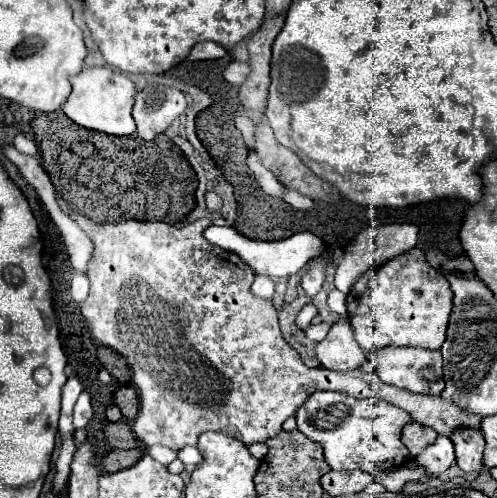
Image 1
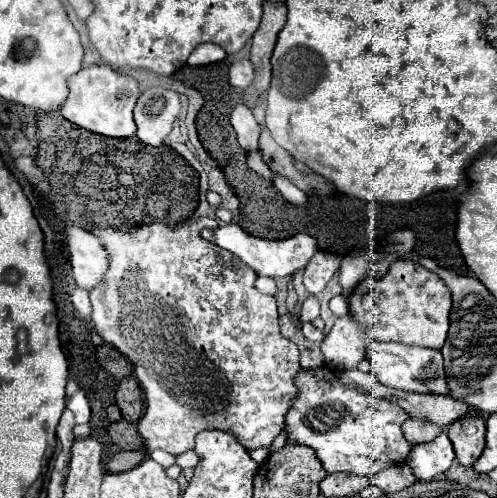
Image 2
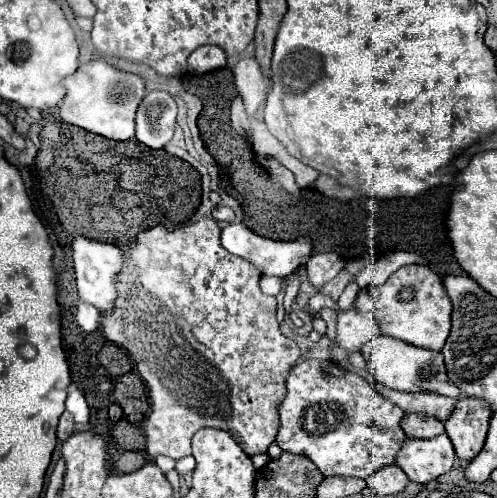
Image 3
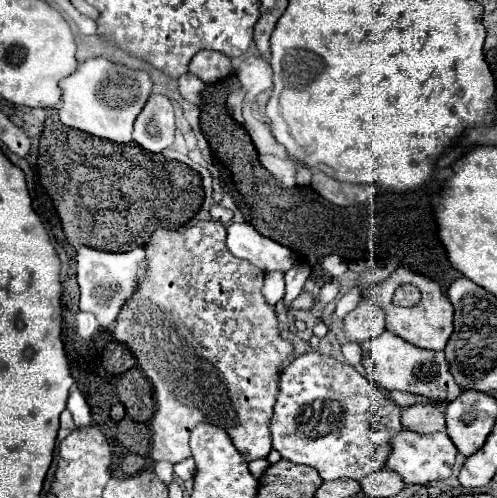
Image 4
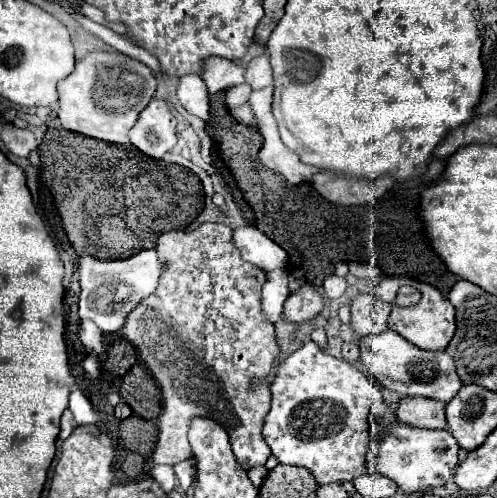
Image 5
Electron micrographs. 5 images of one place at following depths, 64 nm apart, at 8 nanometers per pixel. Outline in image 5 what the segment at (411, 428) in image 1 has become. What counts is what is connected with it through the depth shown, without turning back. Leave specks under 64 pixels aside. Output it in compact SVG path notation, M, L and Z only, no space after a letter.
M404 396L398 402L396 418L418 428L446 428L444 404L420 396Z

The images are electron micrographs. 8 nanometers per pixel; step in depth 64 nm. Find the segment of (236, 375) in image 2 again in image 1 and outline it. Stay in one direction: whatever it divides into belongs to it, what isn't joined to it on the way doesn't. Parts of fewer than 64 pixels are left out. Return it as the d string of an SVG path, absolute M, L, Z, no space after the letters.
M58 198L58 204L60 208L80 224L80 228L84 228L84 232L88 232L88 236L92 236L92 242L94 242L94 258L92 258L92 272L88 272L90 276L90 294L88 294L88 300L82 304L82 316L86 318L86 322L90 324L90 332L92 332L92 338L102 342L104 346L108 348L114 348L118 354L122 354L134 376L132 376L132 382L134 382L134 388L138 390L140 394L140 412L138 412L138 418L134 420L134 432L136 436L146 444L146 446L154 446L154 444L162 444L166 448L172 448L172 450L182 450L186 446L196 446L196 440L202 432L208 432L208 430L220 430L236 440L240 440L242 444L250 446L254 442L266 442L268 438L274 438L276 432L282 430L282 424L286 422L286 418L290 418L296 408L300 404L304 404L304 400L308 398L308 392L316 390L316 388L324 388L324 390L340 390L340 392L348 392L352 396L360 396L360 398L370 398L370 396L378 396L386 402L392 402L394 406L406 410L416 422L420 424L428 424L432 426L438 434L444 434L444 436L452 436L452 432L460 426L468 426L468 428L480 428L480 416L476 414L466 414L464 410L460 410L456 404L452 404L450 400L442 400L440 396L416 396L408 390L402 390L402 388L396 388L396 386L390 386L390 384L384 384L376 374L366 374L364 370L356 368L356 370L348 370L348 372L334 372L334 370L326 370L326 368L308 368L302 364L298 352L284 340L280 328L278 328L278 314L276 314L276 308L272 306L272 300L264 300L264 298L258 298L252 294L250 286L252 286L252 280L254 280L254 272L252 268L248 268L248 264L244 264L236 254L232 252L226 252L218 246L212 246L204 236L204 228L212 224L210 218L200 218L196 220L194 224L186 224L182 228L178 226L172 226L172 224L164 224L164 222L138 222L138 220L126 220L126 222L120 222L120 224L94 224L92 220L76 214L76 212L70 212L68 204Z

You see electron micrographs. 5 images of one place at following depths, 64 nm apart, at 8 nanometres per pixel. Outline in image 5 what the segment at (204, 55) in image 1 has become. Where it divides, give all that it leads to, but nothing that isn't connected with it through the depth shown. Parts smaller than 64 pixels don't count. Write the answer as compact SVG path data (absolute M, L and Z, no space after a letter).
M212 58L212 60L206 60L202 78L208 86L208 92L216 94L220 90L226 90L230 82L244 84L244 68L236 66L234 62L228 62L228 60Z

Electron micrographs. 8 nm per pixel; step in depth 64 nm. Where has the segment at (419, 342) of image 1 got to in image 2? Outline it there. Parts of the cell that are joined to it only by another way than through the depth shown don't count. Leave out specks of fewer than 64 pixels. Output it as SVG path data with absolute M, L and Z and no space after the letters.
M394 262L380 282L362 280L350 294L348 308L354 320L368 326L370 340L402 342L440 350L450 326L450 292L438 274L416 262Z

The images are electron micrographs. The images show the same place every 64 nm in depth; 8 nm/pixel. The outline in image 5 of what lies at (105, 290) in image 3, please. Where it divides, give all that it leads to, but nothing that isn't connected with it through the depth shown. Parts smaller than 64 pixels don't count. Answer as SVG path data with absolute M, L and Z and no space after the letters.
M142 250L126 260L96 260L82 256L80 260L80 318L92 320L104 334L116 334L122 330L128 314L146 300L158 286L164 264L156 250Z

